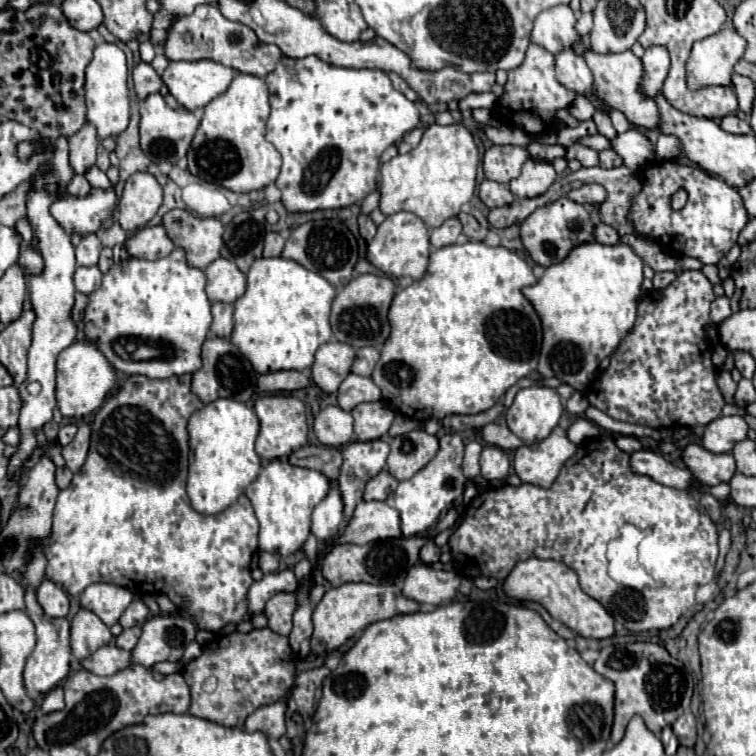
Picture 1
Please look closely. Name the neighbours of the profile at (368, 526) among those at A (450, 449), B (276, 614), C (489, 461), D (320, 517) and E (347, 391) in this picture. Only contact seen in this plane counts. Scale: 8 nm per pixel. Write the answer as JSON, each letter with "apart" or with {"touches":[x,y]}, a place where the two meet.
{"A":{"touches":[398,515]},"B":"apart","C":"apart","D":{"touches":[336,534]},"E":"apart"}

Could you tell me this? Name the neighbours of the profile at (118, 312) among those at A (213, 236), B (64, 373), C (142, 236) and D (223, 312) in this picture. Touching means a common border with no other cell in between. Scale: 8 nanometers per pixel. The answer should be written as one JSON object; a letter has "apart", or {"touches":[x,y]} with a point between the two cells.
{"A":{"touches":[186,259]},"B":{"touches":[101,353]},"C":{"touches":[154,259]},"D":{"touches":[211,318]}}

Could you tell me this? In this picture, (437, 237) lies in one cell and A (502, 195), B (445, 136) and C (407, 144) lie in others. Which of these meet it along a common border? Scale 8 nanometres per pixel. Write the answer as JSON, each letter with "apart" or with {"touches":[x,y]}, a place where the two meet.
{"A":"apart","B":{"touches":[443,221]},"C":"apart"}

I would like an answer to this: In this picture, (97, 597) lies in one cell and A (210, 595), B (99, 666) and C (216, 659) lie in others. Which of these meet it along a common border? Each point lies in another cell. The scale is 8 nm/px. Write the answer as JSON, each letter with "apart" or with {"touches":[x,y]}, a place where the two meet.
{"A":{"touches":[108,583]},"B":"apart","C":"apart"}

